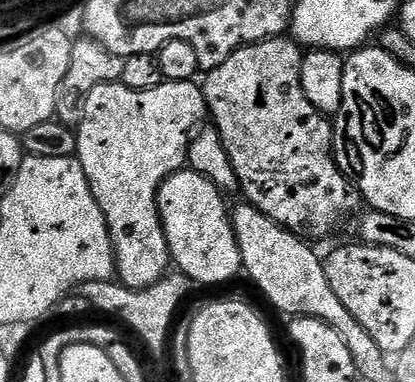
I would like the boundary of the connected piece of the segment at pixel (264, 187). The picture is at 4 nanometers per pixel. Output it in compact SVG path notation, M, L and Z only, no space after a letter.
M290 37L262 39L260 43L237 49L225 65L206 72L204 79L207 80L202 80L201 86L210 122L225 145L225 153L229 153L229 161L233 161L239 178L238 190L243 190L242 198L285 230L314 241L329 238L361 207L361 196L358 187L343 176L343 170L337 165L333 127L328 116L313 109L309 97L305 97L305 89L301 89L303 57L300 44Z

